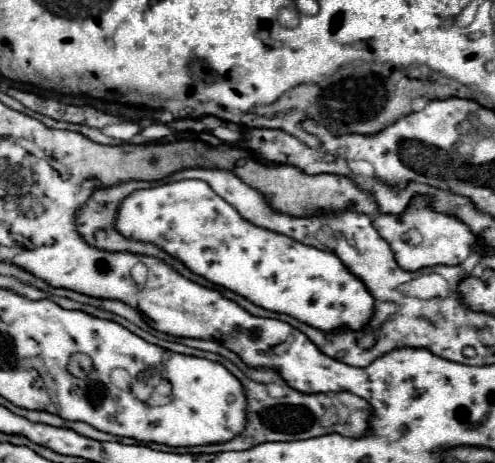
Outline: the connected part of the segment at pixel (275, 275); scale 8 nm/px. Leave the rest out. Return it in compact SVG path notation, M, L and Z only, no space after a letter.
M181 180L133 192L133 196L125 198L121 204L121 212L117 214L117 228L123 236L161 244L165 252L179 258L189 270L203 276L205 280L237 292L257 306L263 306L271 312L289 314L322 331L361 330L365 326L365 316L373 312L373 300L369 300L369 292L365 292L365 288L361 288L361 284L357 284L357 280L345 272L345 266L341 260L337 260L337 256L333 256L333 252L305 248L305 244L289 240L289 236L265 232L265 228L257 228L247 220L241 220L239 212L225 204L225 200L221 200L209 188L209 184L201 180Z

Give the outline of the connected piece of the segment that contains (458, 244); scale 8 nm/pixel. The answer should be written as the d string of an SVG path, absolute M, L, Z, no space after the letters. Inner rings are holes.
M411 202L397 216L395 214L381 214L379 212L373 218L373 226L395 248L393 252L397 256L397 264L401 264L401 268L405 268L405 270L419 270L419 268L435 266L435 264L447 264L447 266L461 264L461 262L465 262L471 256L471 252L475 250L475 242L477 242L477 236L471 232L471 228L465 222L461 222L455 216L437 212L427 202ZM409 230L417 230L423 236L421 244L409 246L403 240L403 234L409 232Z

